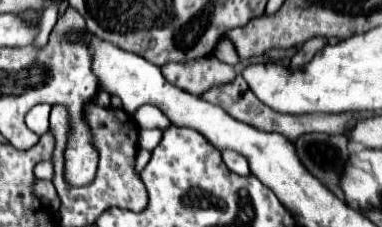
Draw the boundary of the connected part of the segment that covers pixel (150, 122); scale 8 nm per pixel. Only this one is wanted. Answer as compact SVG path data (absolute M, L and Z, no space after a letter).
M144 104L144 108L138 108L134 112L134 118L140 124L140 128L160 128L160 130L164 130L164 128L170 126L170 120L158 108L152 108L152 104Z

